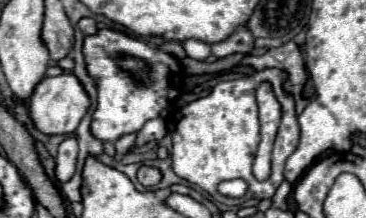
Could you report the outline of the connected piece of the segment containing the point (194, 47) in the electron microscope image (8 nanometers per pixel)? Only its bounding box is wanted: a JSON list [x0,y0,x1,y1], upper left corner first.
[182,39,210,61]

